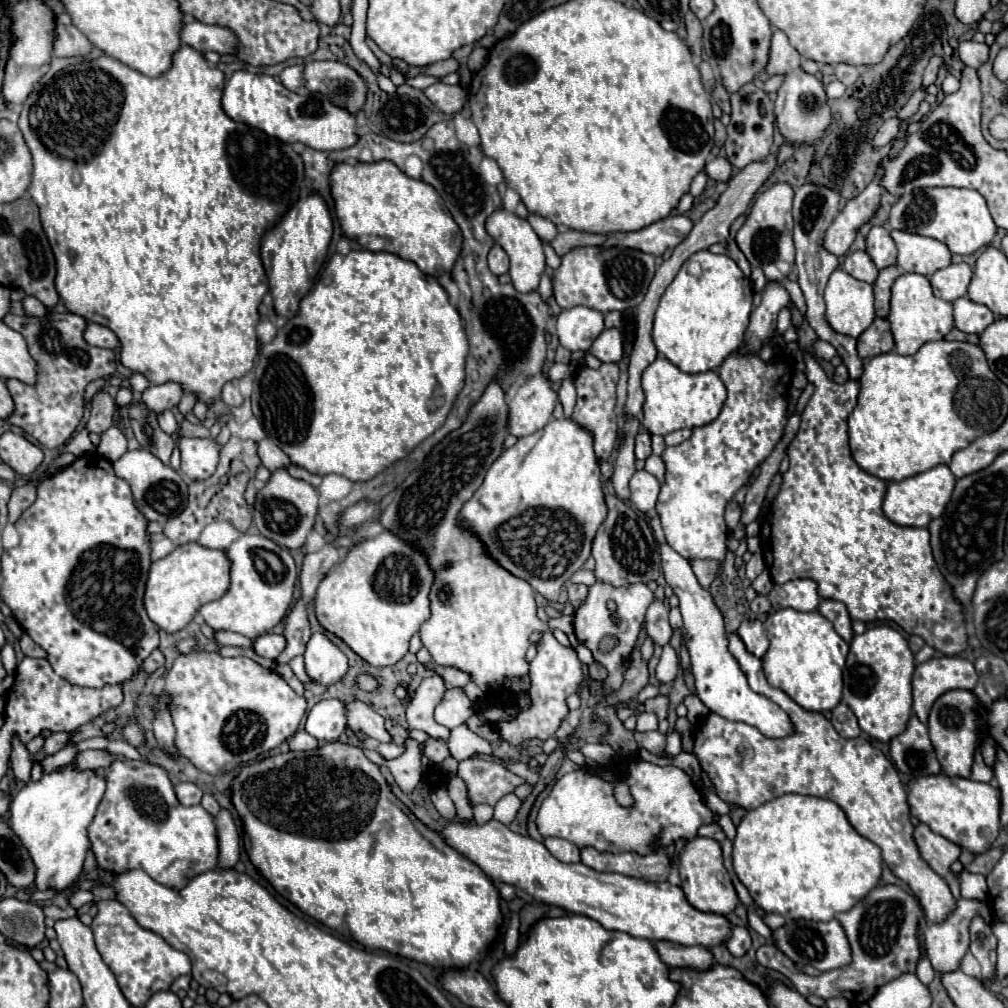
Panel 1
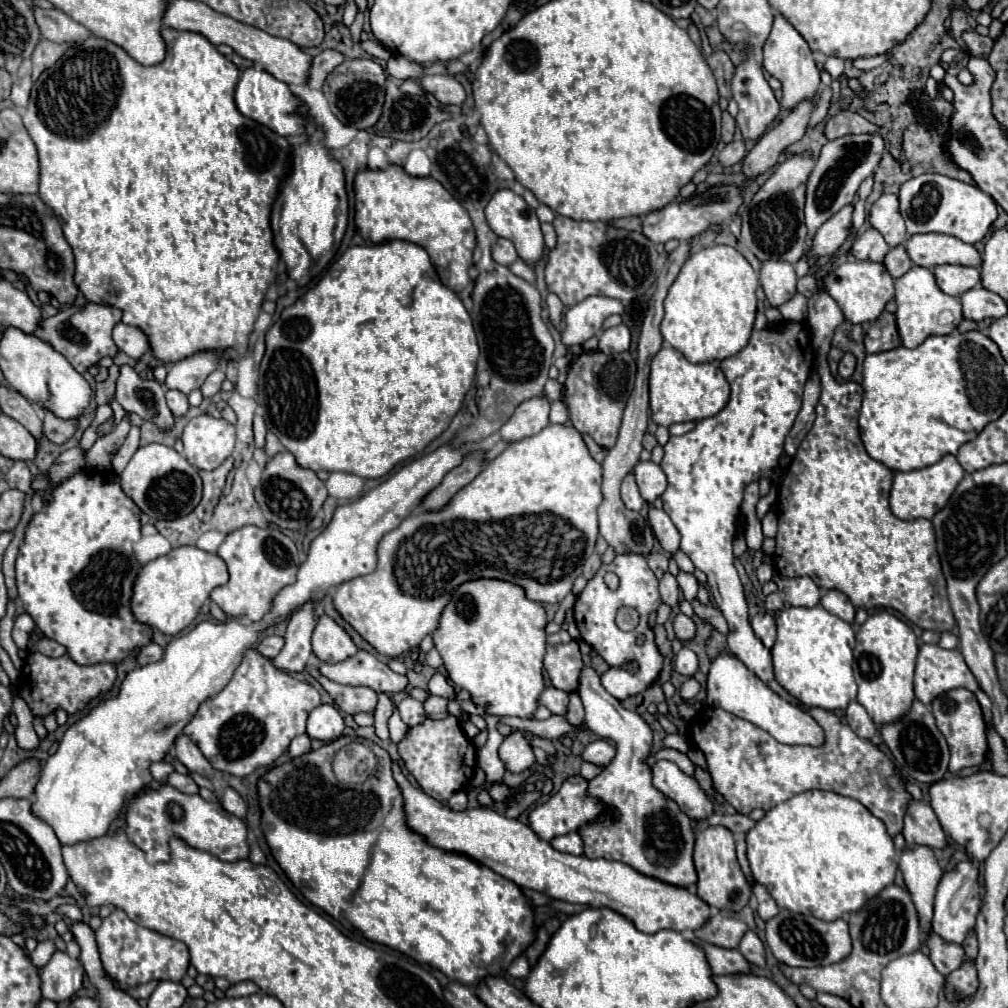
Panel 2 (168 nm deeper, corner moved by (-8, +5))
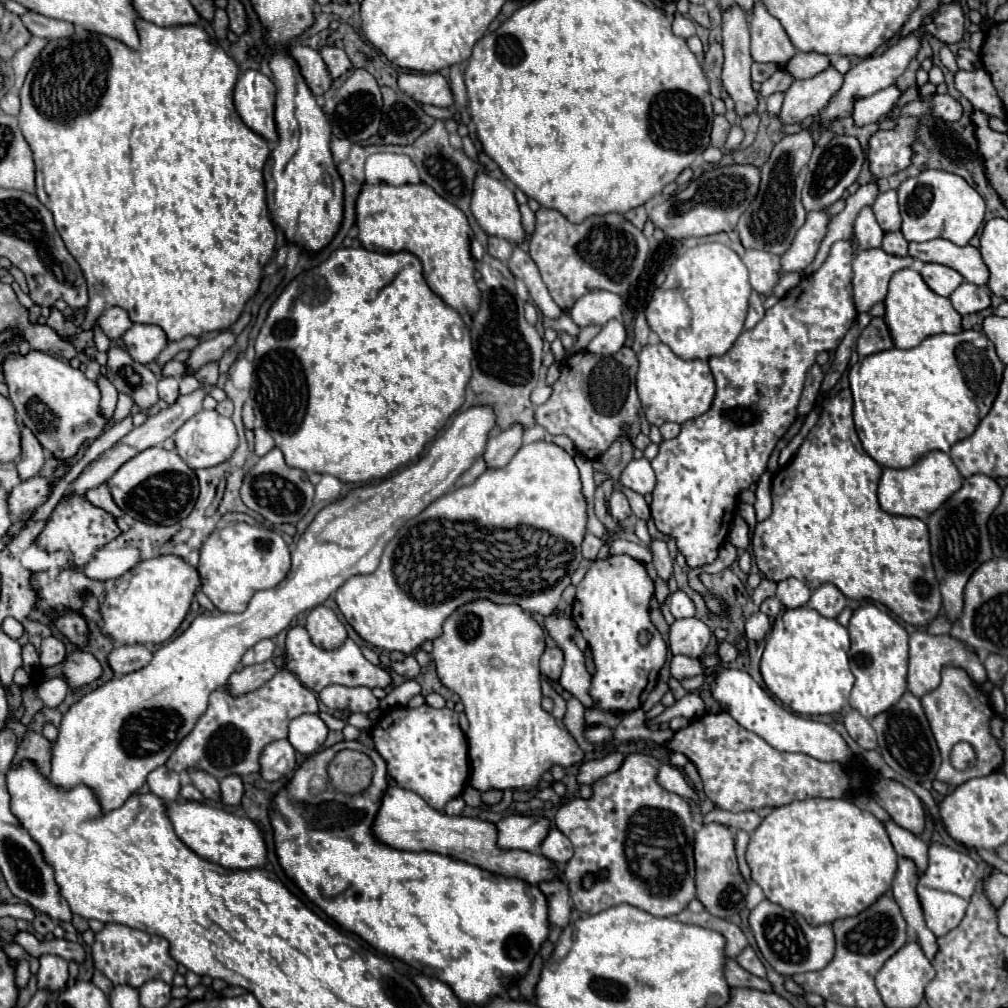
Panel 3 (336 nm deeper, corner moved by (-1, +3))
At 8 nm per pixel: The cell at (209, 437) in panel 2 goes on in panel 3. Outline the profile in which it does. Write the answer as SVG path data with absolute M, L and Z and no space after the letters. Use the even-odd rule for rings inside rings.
M202 409L174 433L174 441L178 455L190 465L190 469L204 469L220 465L222 461L228 461L232 457L234 449L238 447L238 433L232 419L220 415L218 411Z

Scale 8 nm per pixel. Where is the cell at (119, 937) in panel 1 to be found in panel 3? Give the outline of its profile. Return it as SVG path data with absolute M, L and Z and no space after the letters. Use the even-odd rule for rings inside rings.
M106 923L100 933L96 933L96 941L92 945L94 967L100 969L114 985L128 983L132 987L140 987L150 979L172 983L178 963L168 953L168 941L158 935L150 935L146 931L130 929L118 923Z

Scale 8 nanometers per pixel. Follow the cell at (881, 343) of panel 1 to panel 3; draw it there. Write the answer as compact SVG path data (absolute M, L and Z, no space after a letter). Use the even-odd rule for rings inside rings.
M872 317L870 325L860 333L856 351L858 351L860 357L866 357L866 355L872 355L872 353L892 349L892 347L894 347L894 343L892 343L892 337L890 337L890 331L888 331L884 319Z

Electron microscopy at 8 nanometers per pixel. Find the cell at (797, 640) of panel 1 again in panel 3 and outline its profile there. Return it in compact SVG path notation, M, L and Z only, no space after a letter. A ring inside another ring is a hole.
M810 607L788 609L776 617L766 649L760 659L760 673L766 687L786 707L800 715L840 713L848 703L854 685L850 671L848 631L836 621L822 617Z

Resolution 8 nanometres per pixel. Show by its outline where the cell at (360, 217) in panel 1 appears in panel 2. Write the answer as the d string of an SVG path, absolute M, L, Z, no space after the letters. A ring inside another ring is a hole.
M389 165L387 169L377 169L377 171L361 169L355 175L353 191L355 191L355 225L367 243L383 243L383 241L393 241L393 239L415 243L429 253L431 263L435 265L437 275L443 285L447 285L455 293L459 293L463 287L469 285L467 271L471 267L473 249L475 249L473 223L469 219L469 213L449 195L449 191L445 191L441 183L437 183L437 179L411 177L399 165Z

